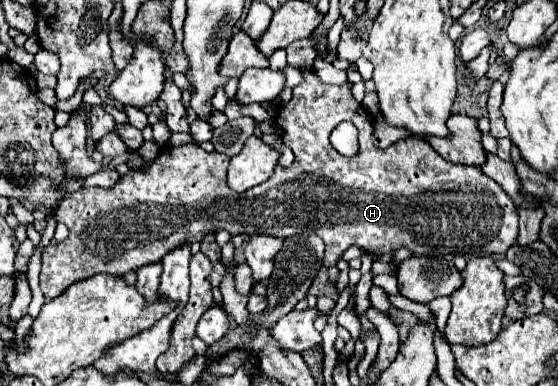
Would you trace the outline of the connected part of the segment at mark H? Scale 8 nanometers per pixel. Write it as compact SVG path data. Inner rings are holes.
M307 69L305 71L305 81L297 87L293 87L293 99L279 107L279 111L275 113L275 125L277 129L281 131L279 137L283 139L283 143L295 153L295 161L293 165L289 167L283 167L283 165L277 165L273 177L269 177L269 181L265 181L265 185L257 185L257 189L249 189L245 193L235 193L233 189L229 189L229 185L225 183L225 177L227 177L227 163L229 163L229 157L225 157L223 153L207 153L205 149L201 149L199 145L195 143L189 143L189 145L183 145L183 147L165 147L161 149L161 153L157 155L157 159L145 167L145 169L131 169L127 175L121 175L119 181L115 183L115 187L109 187L109 189L103 189L103 187L91 187L91 189L79 189L71 195L67 195L59 207L57 207L57 221L59 223L65 223L67 229L69 229L69 237L61 243L57 243L55 247L47 247L43 251L43 267L41 267L41 291L45 297L53 299L57 297L61 291L65 291L65 287L69 287L71 283L75 281L83 281L83 279L89 279L97 273L109 273L109 275L117 275L117 277L123 277L125 273L129 271L139 271L143 265L151 265L151 263L159 263L169 251L185 245L185 243L195 243L195 241L201 241L209 231L219 231L219 229L225 229L229 231L231 235L239 235L239 233L245 233L245 235L271 235L271 237L279 237L279 239L287 239L287 237L293 237L293 235L299 235L299 233L315 233L319 235L327 249L325 249L325 257L323 257L323 267L335 267L337 261L341 259L341 255L349 249L349 247L359 247L367 253L377 253L377 255L383 255L383 253L393 253L401 247L409 249L413 255L417 257L423 257L423 255L467 255L467 253L505 253L515 241L517 241L517 207L515 203L511 201L511 197L495 183L495 181L489 181L489 177L485 177L485 173L481 173L479 167L467 167L467 165L455 165L455 163L449 163L445 161L439 153L435 153L435 149L421 137L407 137L407 139L401 139L399 143L393 143L389 145L387 149L377 149L373 145L373 117L363 109L361 103L357 103L351 95L351 87L349 85L325 85L319 81L319 77ZM341 121L351 121L357 129L359 129L359 153L353 155L353 157L345 157L345 155L339 155L333 145L329 143L329 135L331 131L337 127L337 123Z

